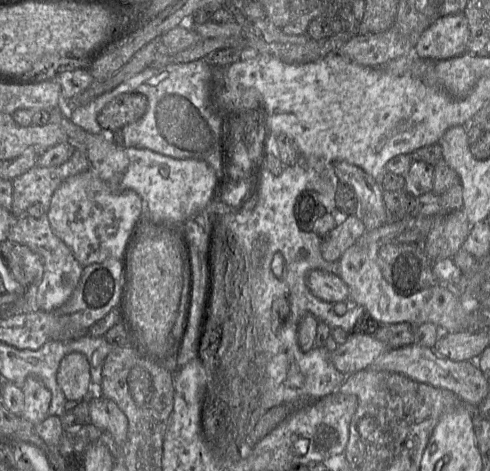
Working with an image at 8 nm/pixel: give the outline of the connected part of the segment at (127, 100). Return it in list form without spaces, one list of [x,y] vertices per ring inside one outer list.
[[[124,93],[111,100],[99,113],[97,121],[103,130],[119,131],[138,121],[147,111],[147,99],[141,94]]]

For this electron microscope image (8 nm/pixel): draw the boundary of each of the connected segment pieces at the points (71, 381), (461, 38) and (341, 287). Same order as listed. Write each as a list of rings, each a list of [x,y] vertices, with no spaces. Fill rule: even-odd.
[[[72,352],[65,355],[56,378],[67,400],[81,402],[89,399],[93,383],[89,363],[82,353]]]
[[[464,14],[439,17],[419,37],[414,55],[430,61],[448,60],[467,53],[469,29]]]
[[[311,270],[306,275],[306,285],[314,296],[326,302],[347,302],[349,299],[349,288],[336,272]]]

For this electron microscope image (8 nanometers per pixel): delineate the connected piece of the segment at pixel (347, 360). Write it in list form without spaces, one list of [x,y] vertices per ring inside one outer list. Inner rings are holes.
[[[351,332],[347,341],[330,355],[334,367],[345,375],[367,369],[388,348],[371,334]]]

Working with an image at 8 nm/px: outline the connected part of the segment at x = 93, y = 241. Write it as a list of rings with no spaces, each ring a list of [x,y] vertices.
[[[91,169],[69,177],[55,190],[46,215],[53,233],[71,249],[83,268],[109,257],[121,263],[130,237],[145,220],[144,204],[135,191],[113,193]]]

